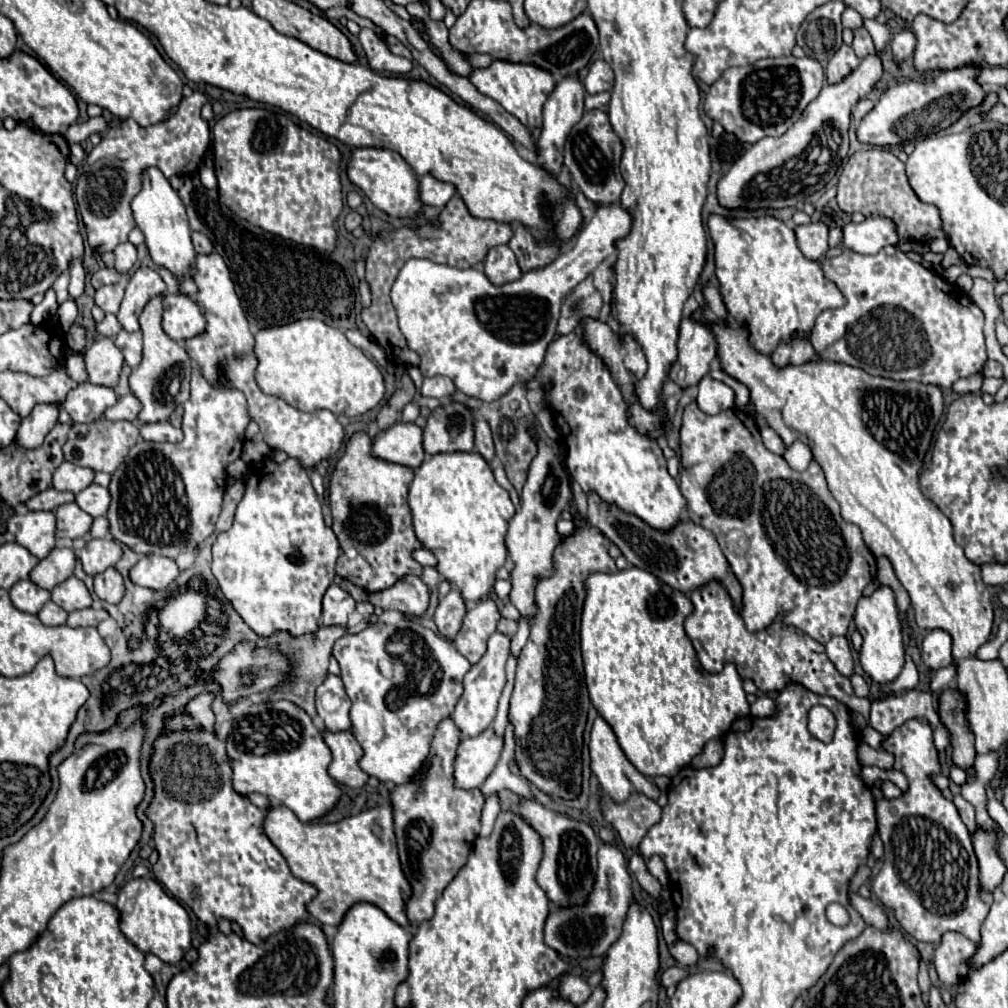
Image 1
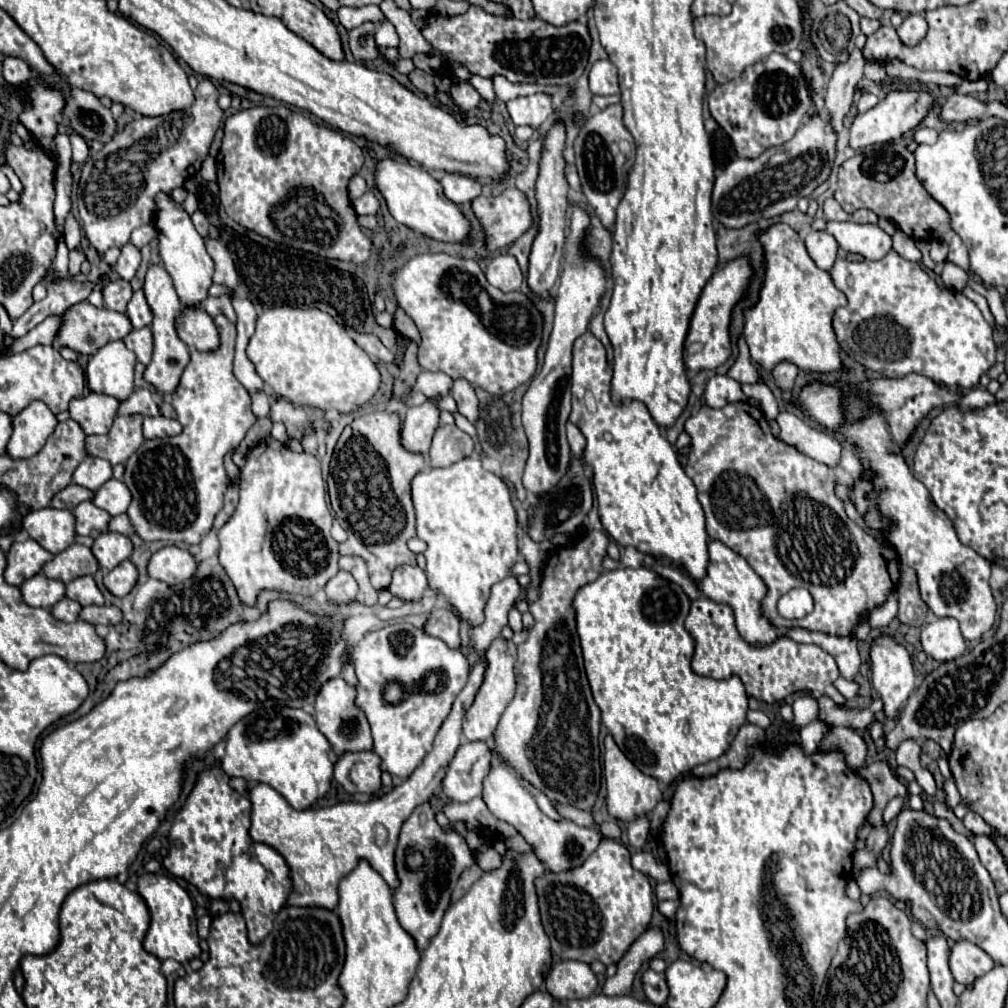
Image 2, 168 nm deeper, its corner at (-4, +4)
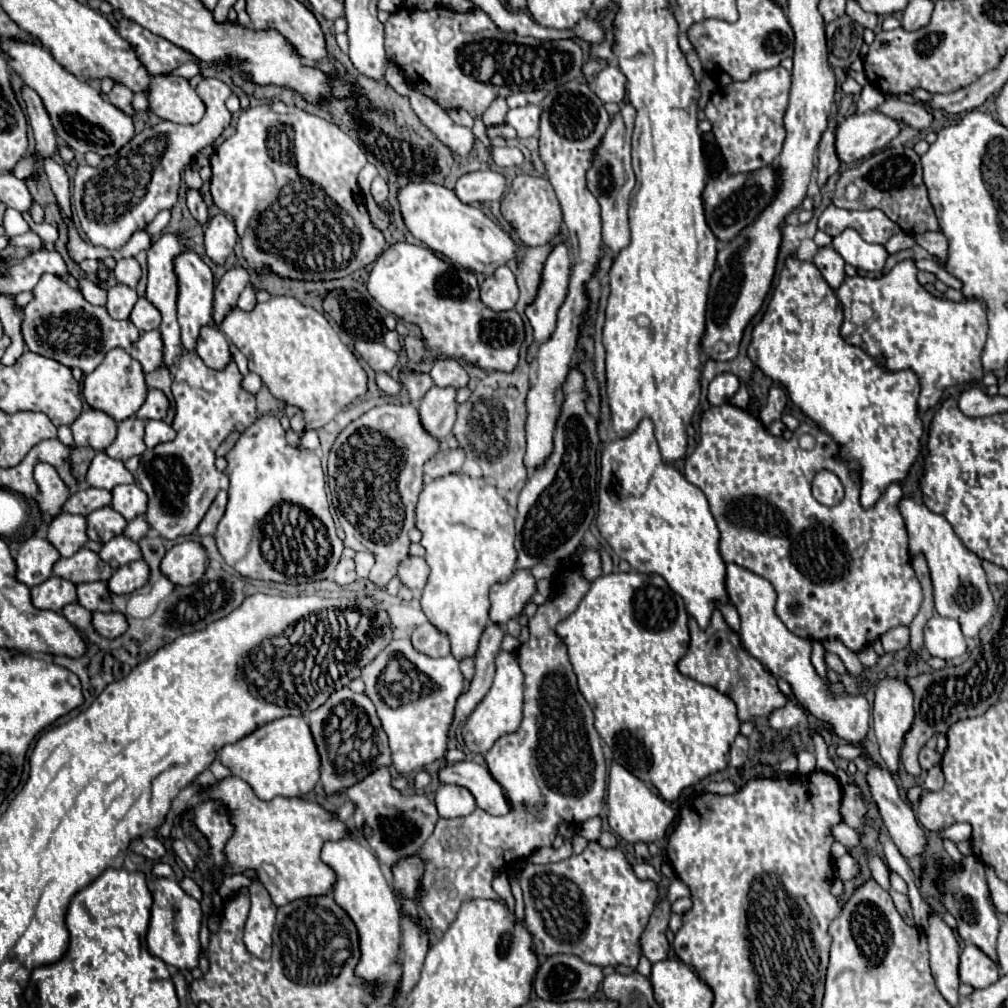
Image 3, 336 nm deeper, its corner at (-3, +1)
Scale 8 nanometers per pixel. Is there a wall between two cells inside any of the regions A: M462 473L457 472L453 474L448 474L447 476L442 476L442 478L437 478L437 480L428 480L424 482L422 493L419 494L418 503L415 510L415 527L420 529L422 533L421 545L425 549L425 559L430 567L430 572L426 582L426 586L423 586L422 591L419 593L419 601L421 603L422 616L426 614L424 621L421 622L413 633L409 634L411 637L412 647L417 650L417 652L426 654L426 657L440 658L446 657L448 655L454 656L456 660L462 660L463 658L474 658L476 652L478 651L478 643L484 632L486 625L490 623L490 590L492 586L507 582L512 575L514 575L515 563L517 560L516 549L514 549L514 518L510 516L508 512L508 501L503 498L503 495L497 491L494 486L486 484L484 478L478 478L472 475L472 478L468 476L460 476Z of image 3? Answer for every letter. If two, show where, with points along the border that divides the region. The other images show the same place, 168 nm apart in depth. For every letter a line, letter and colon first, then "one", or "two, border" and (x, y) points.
A: two, border (425, 620), (428, 620), (445, 635), (450, 644), (451, 654)

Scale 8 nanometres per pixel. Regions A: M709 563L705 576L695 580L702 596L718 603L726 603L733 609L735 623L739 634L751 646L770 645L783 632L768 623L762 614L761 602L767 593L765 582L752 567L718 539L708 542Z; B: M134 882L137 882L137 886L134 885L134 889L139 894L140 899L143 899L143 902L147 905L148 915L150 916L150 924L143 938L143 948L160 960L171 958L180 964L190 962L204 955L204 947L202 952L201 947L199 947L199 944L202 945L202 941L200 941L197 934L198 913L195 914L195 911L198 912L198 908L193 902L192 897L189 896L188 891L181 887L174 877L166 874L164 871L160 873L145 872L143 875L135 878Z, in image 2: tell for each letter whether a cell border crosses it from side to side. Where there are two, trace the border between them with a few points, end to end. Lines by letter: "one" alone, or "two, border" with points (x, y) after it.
A: one
B: one

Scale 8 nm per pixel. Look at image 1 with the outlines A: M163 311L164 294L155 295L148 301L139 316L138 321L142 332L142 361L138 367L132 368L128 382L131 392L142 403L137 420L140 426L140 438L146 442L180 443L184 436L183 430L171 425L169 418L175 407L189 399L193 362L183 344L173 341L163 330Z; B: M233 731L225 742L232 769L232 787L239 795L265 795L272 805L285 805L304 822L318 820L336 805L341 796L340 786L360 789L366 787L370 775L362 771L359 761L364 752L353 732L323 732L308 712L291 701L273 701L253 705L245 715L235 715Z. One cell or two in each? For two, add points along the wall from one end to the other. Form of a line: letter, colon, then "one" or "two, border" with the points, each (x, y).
A: two, border (168, 420), (142, 422), (139, 424)
B: two, border (323, 732), (324, 743), (331, 754), (327, 771), (340, 785)

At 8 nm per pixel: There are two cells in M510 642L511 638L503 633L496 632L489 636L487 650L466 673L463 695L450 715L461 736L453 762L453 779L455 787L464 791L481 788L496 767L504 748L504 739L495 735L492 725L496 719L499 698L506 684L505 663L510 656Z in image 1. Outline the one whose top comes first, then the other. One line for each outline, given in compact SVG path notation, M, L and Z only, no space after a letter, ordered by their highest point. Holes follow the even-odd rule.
M499 632L492 633L487 641L487 650L483 657L465 675L463 695L460 696L450 715L462 738L477 737L487 728L492 728L497 715L497 704L506 684L505 663L510 656L510 642L511 638L507 635Z
M487 728L477 737L460 738L453 762L455 787L464 791L480 789L491 775L504 748L504 739L495 734Z

